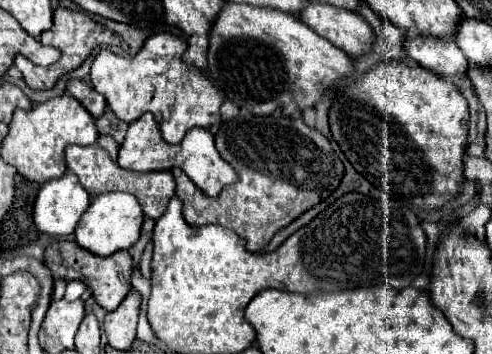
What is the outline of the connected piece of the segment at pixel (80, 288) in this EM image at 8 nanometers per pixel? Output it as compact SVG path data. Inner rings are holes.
M69 280L67 282L67 292L65 292L65 296L69 298L69 300L75 300L75 298L81 298L81 294L85 292L85 284L81 282L81 280Z

